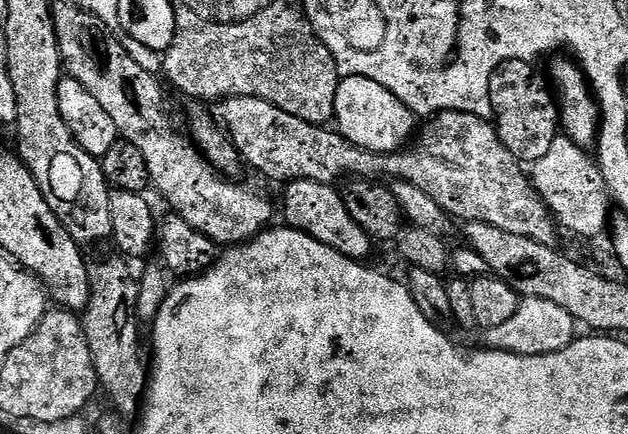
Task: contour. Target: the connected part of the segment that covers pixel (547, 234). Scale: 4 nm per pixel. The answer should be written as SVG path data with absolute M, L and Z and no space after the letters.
M237 95L233 99L224 100L220 107L220 120L231 131L233 129L241 137L240 142L242 144L245 142L271 170L278 171L285 181L310 179L332 184L337 181L333 179L345 179L348 175L361 175L357 177L365 181L377 181L382 178L380 175L386 175L389 179L395 179L394 181L414 183L419 189L429 193L443 210L449 212L450 216L458 220L461 218L469 223L490 223L501 229L507 229L507 233L531 237L540 243L552 244L554 242L553 212L533 188L532 178L527 174L526 168L525 171L521 168L524 167L522 160L513 155L511 149L507 149L507 145L501 139L500 130L488 119L466 111L439 111L430 118L433 120L422 131L420 128L412 145L389 154L381 154L365 151L345 139L340 130L329 131L333 129L303 121L279 109L266 99Z

